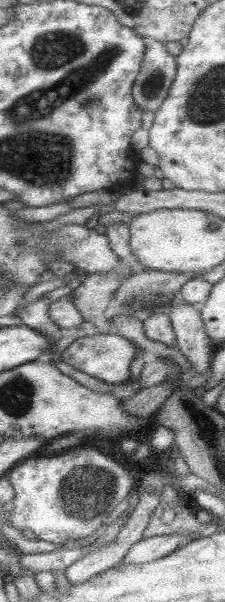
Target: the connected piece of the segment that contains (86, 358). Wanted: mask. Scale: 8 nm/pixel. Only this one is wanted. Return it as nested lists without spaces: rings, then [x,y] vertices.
[[[98,334],[85,336],[73,340],[63,352],[60,359],[65,364],[71,366],[73,370],[82,372],[87,376],[92,376],[101,382],[109,384],[123,383],[130,380],[131,361],[135,360],[135,354],[139,352],[135,346],[131,345],[125,338],[117,334]]]

